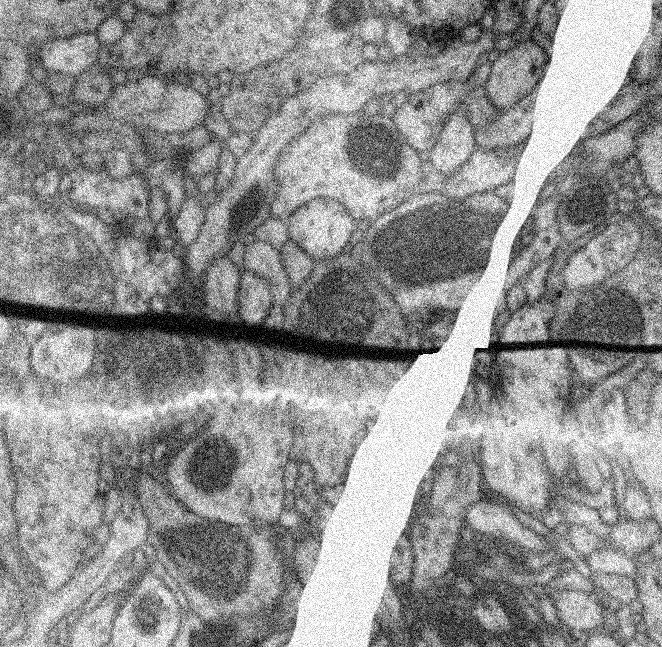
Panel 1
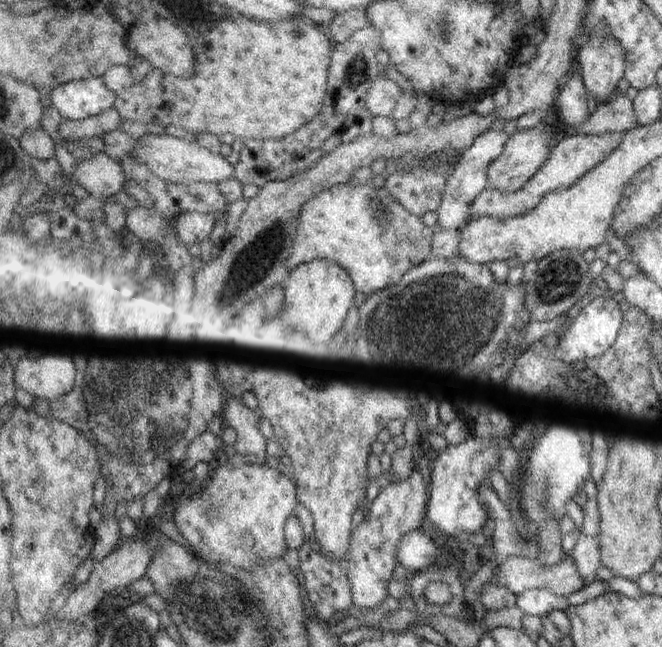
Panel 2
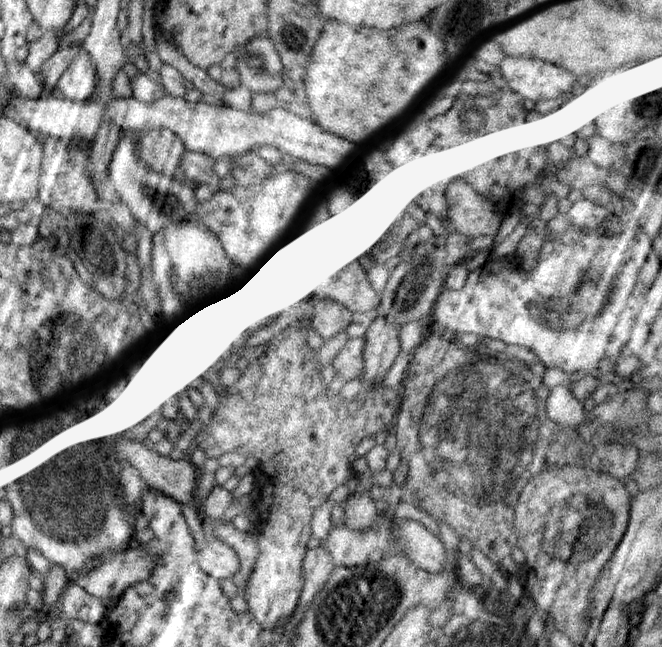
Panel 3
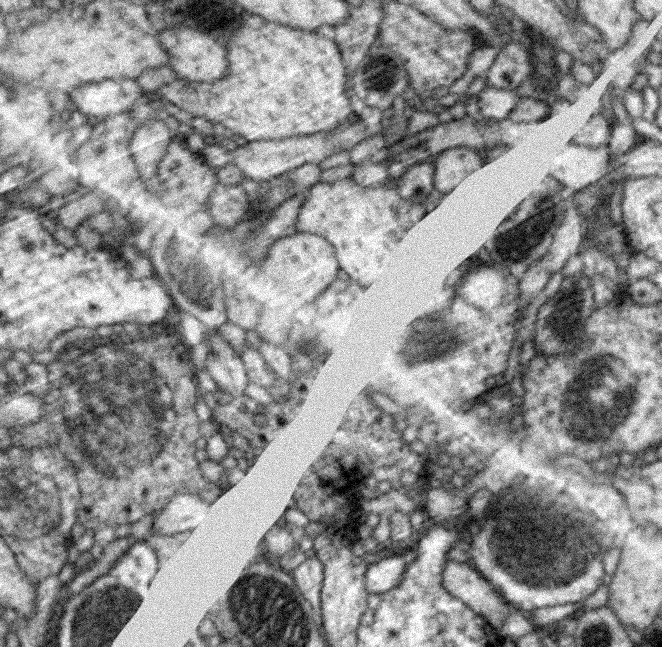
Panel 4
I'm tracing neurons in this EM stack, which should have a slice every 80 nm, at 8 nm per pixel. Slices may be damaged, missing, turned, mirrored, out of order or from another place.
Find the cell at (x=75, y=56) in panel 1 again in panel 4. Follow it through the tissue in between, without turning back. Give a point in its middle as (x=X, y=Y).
(x=101, y=99)

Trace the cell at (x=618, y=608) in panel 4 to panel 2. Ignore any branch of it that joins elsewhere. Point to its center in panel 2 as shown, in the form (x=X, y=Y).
(x=631, y=534)

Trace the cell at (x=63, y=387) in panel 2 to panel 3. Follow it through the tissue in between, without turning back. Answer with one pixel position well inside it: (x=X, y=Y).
(x=564, y=408)

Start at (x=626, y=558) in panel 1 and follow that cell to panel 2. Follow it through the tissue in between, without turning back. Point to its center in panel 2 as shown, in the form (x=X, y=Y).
(x=540, y=602)

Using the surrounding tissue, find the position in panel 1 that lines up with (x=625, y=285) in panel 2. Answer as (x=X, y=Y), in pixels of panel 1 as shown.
(x=645, y=209)

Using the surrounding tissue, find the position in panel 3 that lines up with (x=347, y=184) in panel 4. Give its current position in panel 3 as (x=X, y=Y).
(x=289, y=187)

